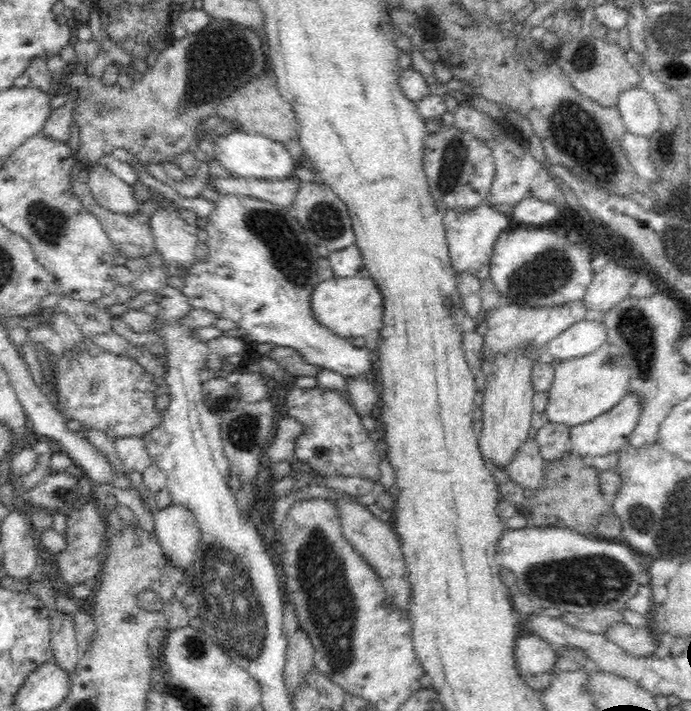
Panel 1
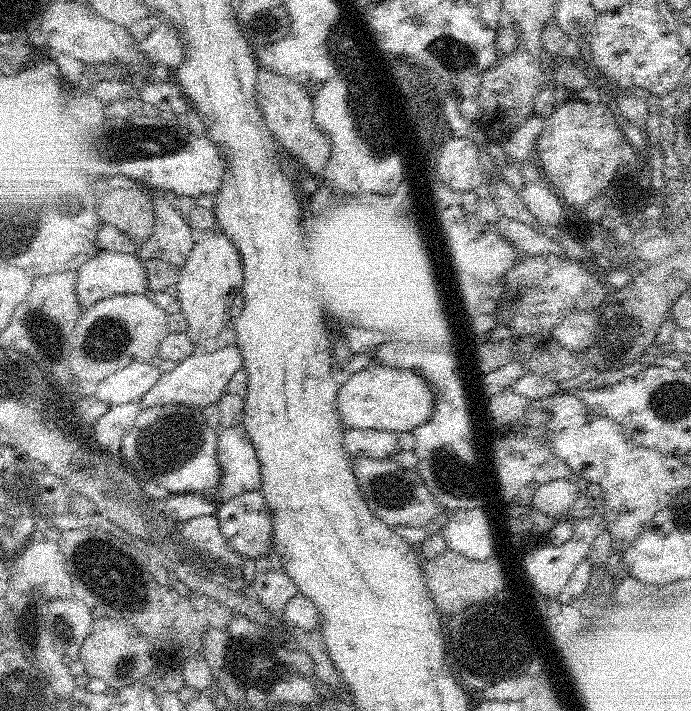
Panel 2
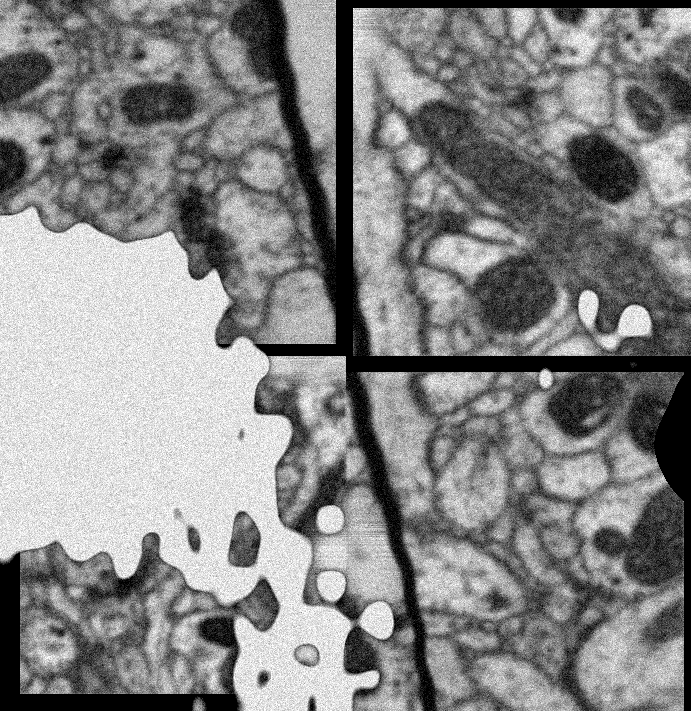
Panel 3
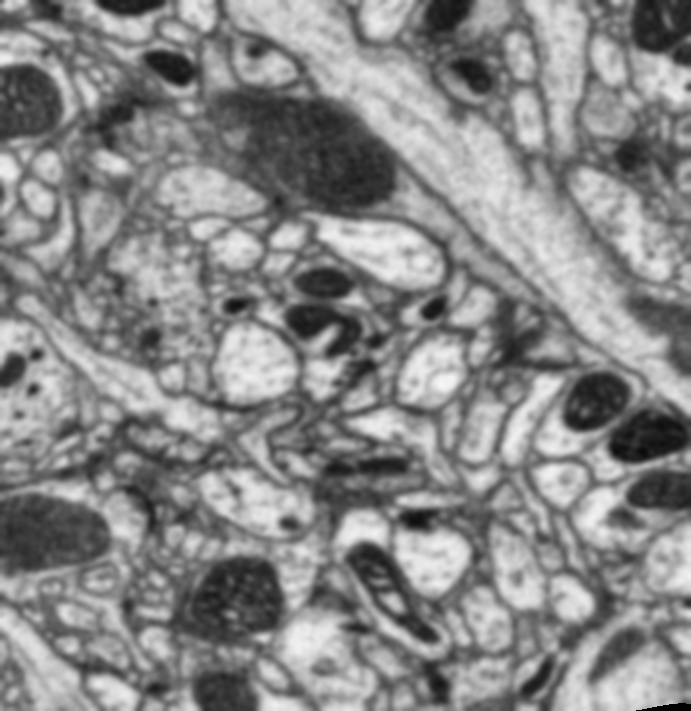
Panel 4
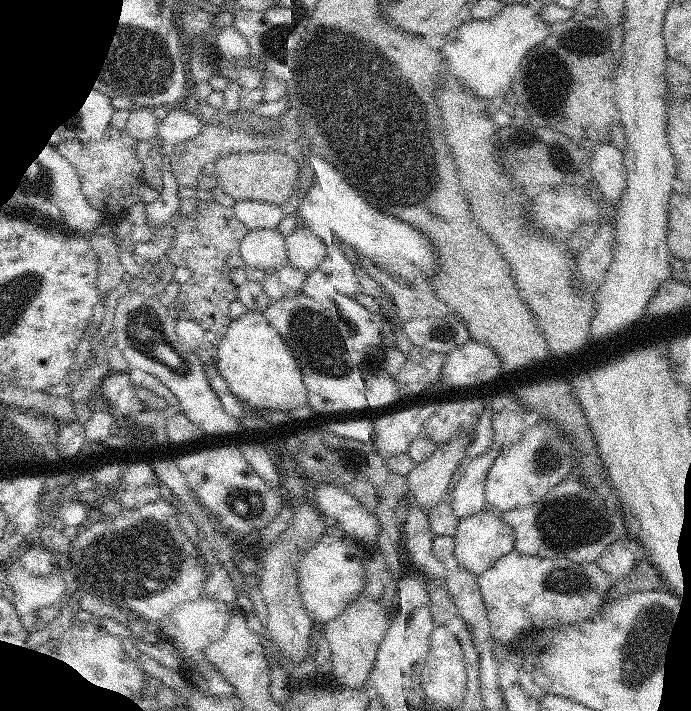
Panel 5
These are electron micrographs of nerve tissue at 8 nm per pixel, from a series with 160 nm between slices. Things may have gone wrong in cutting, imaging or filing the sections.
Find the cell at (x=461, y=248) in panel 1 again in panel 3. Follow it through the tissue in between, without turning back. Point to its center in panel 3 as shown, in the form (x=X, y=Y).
(x=445, y=298)

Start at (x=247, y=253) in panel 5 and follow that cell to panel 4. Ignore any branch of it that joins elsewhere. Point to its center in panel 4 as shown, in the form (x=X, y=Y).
(x=237, y=251)

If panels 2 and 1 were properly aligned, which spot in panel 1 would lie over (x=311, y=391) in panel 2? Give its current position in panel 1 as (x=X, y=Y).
(x=397, y=324)

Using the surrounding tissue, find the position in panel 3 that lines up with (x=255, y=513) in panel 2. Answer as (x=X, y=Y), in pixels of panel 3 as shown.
(x=433, y=213)

